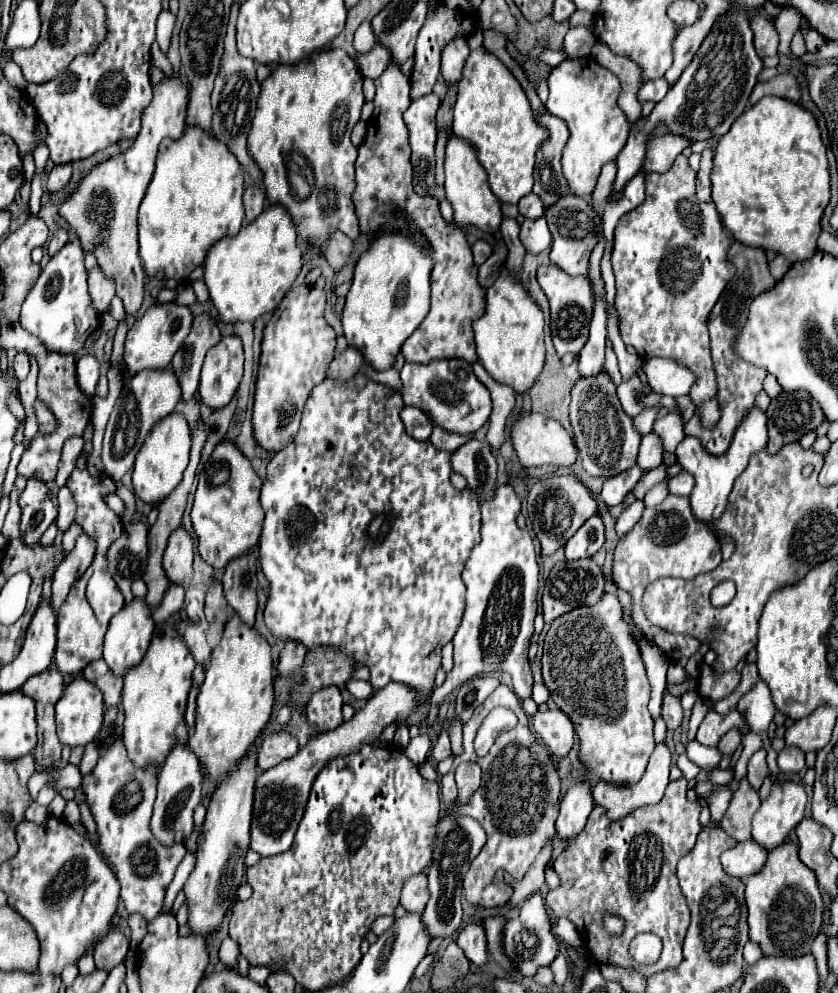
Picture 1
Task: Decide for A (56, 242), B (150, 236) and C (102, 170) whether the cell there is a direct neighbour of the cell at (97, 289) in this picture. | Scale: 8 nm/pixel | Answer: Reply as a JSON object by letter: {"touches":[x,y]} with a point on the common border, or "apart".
{"A":"apart","B":"apart","C":{"touches":[108,277]}}

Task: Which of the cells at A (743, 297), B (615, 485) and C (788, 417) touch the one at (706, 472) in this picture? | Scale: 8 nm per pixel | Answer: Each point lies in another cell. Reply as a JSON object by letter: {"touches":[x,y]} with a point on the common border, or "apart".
{"A":{"touches":[730,440]},"B":"apart","C":{"touches":[766,429]}}

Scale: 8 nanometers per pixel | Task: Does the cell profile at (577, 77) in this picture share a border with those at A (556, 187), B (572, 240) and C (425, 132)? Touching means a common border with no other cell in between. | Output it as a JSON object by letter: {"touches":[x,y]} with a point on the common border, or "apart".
{"A":{"touches":[563,148]},"B":{"touches":[580,196]},"C":"apart"}

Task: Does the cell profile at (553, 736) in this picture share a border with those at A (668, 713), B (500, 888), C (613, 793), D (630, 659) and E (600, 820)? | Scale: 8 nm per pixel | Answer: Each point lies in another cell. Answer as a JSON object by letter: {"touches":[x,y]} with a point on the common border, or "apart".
{"A":"apart","B":{"touches":[542,743]},"C":"apart","D":{"touches":[570,721]},"E":"apart"}

